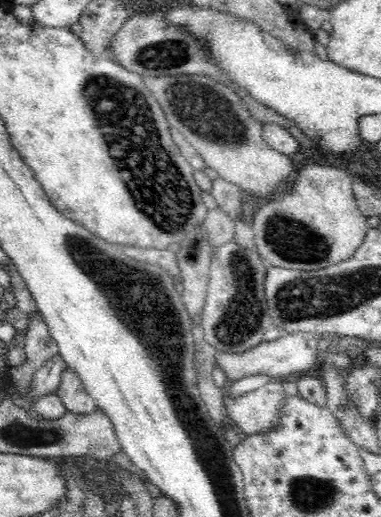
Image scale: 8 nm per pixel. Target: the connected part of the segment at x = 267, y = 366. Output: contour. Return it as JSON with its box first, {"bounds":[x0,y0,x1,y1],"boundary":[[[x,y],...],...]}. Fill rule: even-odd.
{"bounds":[216,332,318,381],"boundary":[[[284,332],[272,341],[263,340],[252,350],[240,354],[217,353],[216,364],[224,371],[228,380],[239,381],[247,376],[257,374],[268,375],[275,378],[290,376],[291,374],[304,374],[316,364],[318,358],[317,348],[310,348],[307,336],[302,333]]]}

